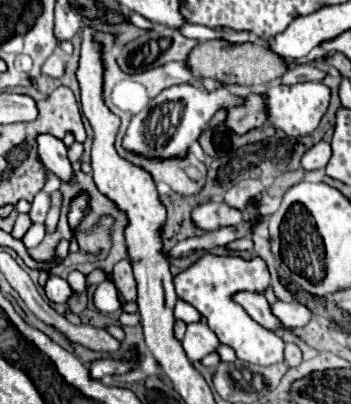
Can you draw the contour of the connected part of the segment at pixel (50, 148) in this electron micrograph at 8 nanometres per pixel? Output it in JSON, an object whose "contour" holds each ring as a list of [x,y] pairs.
{"contour":[[[53,134],[37,136],[37,152],[45,168],[49,168],[59,180],[71,178],[71,162],[67,158],[67,148],[63,140],[55,138]]]}

